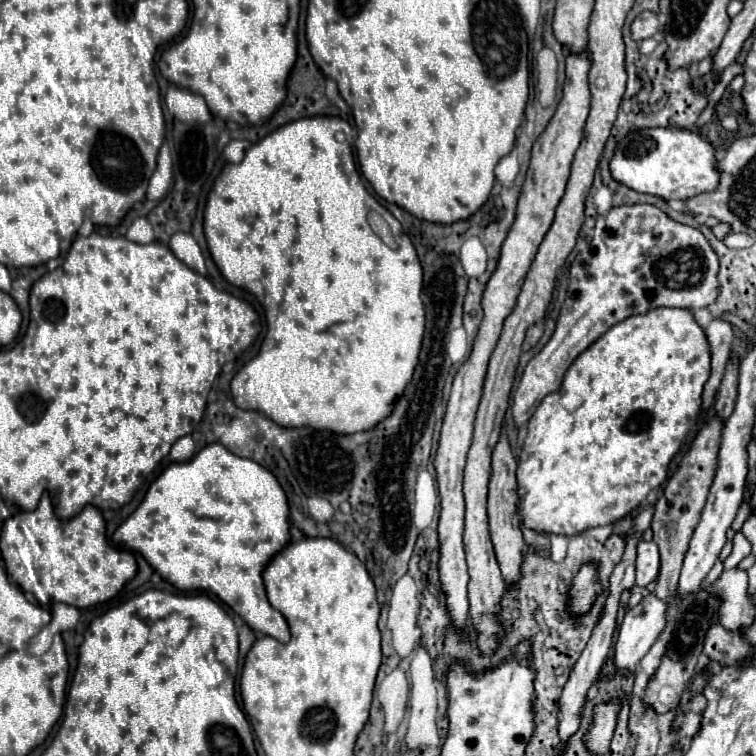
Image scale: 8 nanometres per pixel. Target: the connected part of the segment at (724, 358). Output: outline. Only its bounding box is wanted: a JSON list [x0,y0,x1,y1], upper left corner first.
[702,320,734,414]

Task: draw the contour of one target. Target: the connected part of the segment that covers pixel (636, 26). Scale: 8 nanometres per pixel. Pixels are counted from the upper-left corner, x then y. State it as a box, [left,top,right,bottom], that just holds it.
[630,12,658,42]

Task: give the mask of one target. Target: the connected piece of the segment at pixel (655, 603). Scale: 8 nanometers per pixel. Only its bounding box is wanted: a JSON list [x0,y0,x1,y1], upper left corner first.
[616,594,670,672]

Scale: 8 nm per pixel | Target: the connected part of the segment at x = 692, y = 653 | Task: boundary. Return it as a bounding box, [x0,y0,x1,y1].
[644,590,720,714]

